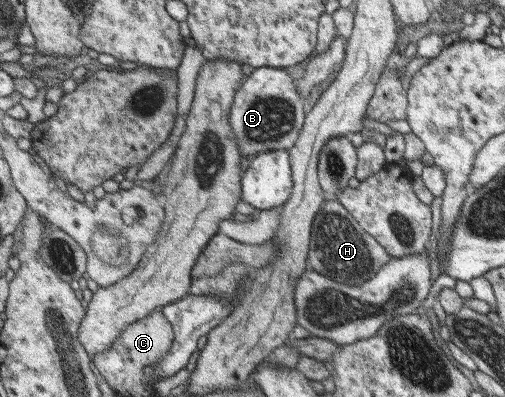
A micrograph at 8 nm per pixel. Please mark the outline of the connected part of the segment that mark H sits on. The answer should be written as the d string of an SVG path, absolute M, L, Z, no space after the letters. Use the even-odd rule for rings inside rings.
M326 198L313 219L312 236L309 237L307 267L347 285L361 285L370 275L387 262L386 250L357 222L336 200Z

